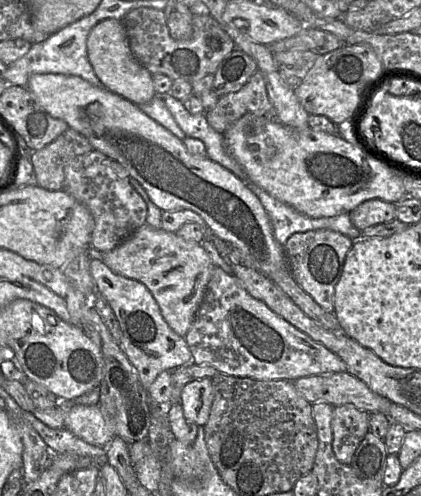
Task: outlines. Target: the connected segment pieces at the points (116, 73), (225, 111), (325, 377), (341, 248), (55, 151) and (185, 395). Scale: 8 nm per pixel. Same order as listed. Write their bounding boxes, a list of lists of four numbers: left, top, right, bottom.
[[87,19,156,105],[205,70,274,134],[293,372,391,416],[283,229,353,312],[30,127,93,191],[181,378,214,427]]

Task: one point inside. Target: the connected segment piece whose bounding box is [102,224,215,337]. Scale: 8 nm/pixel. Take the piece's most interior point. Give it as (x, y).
(176, 271)

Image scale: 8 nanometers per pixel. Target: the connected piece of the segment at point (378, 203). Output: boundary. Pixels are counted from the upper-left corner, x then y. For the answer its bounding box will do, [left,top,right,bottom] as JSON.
[349,198,396,231]

